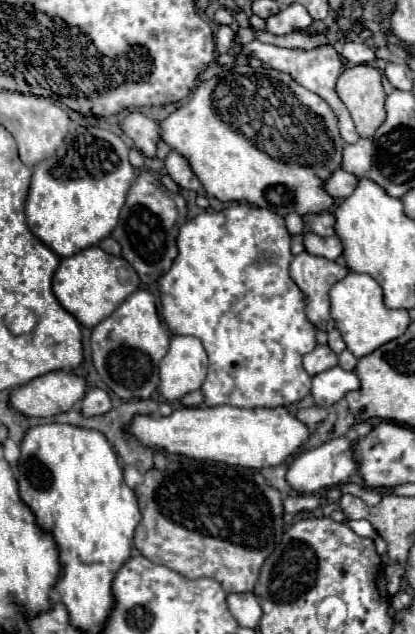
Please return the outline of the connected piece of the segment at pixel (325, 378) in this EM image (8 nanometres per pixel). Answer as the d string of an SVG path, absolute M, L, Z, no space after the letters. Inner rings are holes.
M332 367L330 371L322 371L322 375L312 377L312 397L314 403L322 407L334 405L348 391L356 391L358 387L358 377L352 371L342 371L342 367Z

